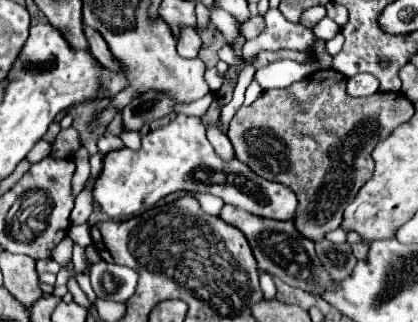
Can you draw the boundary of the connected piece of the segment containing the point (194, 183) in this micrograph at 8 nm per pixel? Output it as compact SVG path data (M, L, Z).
M177 114L171 124L145 134L139 152L129 148L109 152L103 158L103 170L97 178L93 198L109 218L127 220L147 212L167 194L195 190L209 192L225 204L271 220L291 220L299 204L295 192L287 186L259 178L237 158L221 160L205 136L201 118L185 114Z

